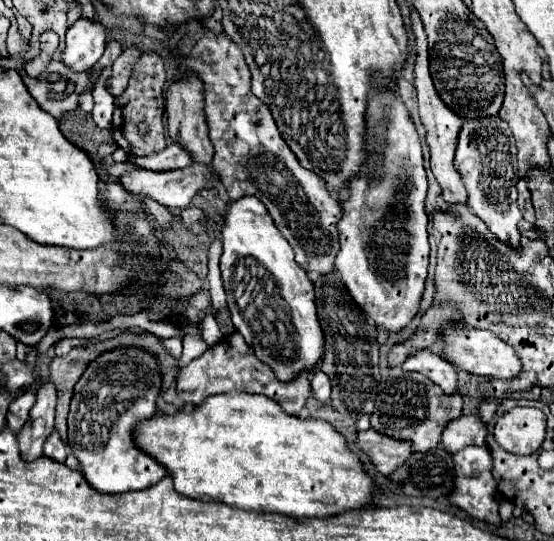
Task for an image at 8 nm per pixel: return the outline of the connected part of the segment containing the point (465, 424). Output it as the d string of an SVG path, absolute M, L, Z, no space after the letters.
M461 416L449 422L443 430L441 444L449 454L455 454L467 446L483 446L487 436L487 426L479 416Z

